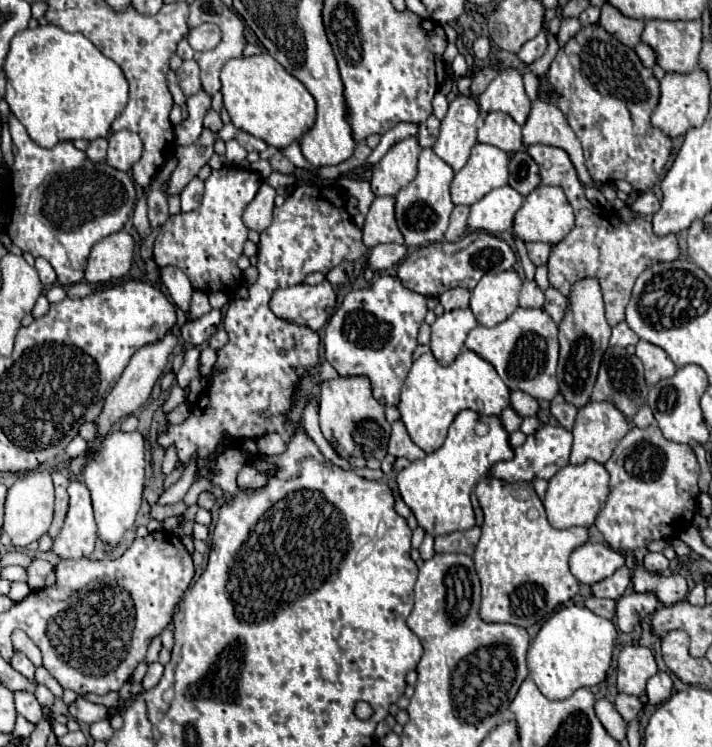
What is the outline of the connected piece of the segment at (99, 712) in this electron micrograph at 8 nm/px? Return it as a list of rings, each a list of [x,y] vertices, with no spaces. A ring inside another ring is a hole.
[[[78,697],[68,709],[74,719],[84,721],[84,723],[94,723],[94,721],[100,721],[108,715],[108,709],[104,705],[94,705],[90,701],[84,701],[82,697]]]

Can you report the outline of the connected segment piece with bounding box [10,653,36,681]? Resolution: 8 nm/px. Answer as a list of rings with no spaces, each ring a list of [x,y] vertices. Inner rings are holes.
[[[16,653],[14,657],[12,657],[12,661],[10,661],[10,665],[18,671],[18,673],[22,673],[26,679],[30,679],[30,681],[36,681],[34,679],[34,665],[32,665],[32,661],[26,657],[26,655],[22,655],[22,653]]]

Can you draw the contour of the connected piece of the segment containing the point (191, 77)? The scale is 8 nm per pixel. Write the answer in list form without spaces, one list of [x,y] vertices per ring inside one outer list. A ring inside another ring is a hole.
[[[184,61],[182,67],[176,71],[176,75],[178,75],[180,89],[182,89],[182,93],[186,97],[196,95],[202,89],[202,83],[200,83],[200,67],[196,65],[196,61]]]

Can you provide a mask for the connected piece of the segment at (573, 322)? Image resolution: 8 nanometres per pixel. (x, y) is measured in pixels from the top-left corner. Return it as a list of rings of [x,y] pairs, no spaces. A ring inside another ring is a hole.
[[[584,277],[572,283],[568,295],[568,307],[564,319],[558,325],[558,331],[560,331],[560,363],[558,363],[560,393],[564,393],[566,401],[572,401],[572,405],[582,407],[590,401],[590,393],[600,367],[600,357],[608,349],[608,339],[610,339],[610,325],[604,317],[602,291],[596,277]]]

